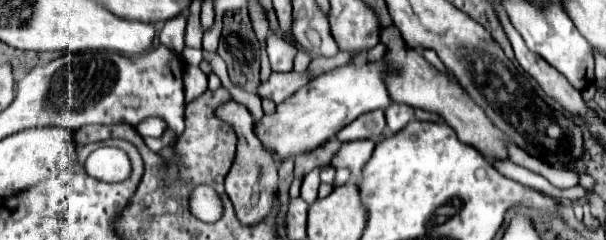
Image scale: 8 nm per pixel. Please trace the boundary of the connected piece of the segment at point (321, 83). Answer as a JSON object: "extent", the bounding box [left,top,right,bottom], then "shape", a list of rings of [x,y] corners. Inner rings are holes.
{"extent":[254,64,390,162],"shape":[[[348,64],[332,72],[320,74],[310,84],[302,86],[296,94],[276,104],[276,110],[272,114],[264,114],[258,122],[254,122],[254,134],[268,152],[274,152],[280,158],[280,162],[298,154],[312,152],[314,148],[334,138],[358,116],[376,108],[386,110],[390,106],[390,96],[384,84],[386,74],[386,64]]]}

